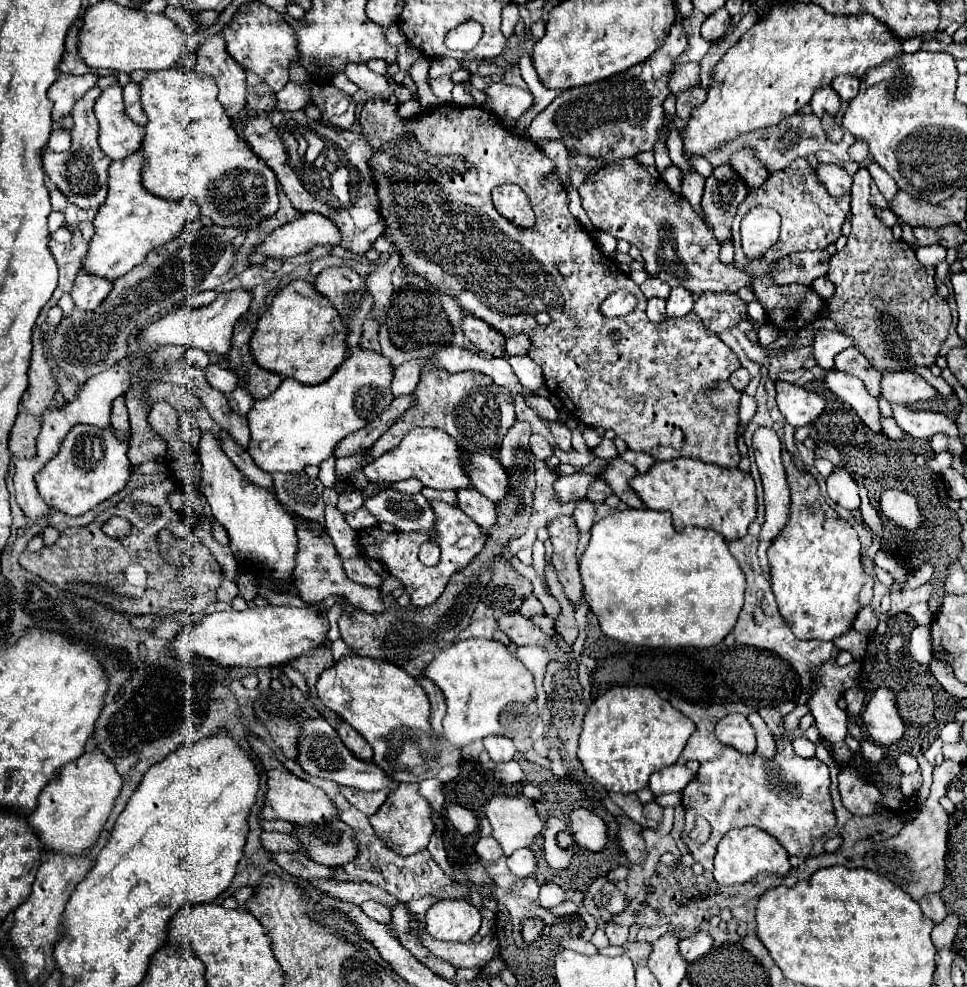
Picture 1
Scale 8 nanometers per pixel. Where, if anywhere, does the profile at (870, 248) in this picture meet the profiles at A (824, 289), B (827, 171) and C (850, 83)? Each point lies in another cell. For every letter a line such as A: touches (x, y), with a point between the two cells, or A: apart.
A: touches (834, 287)
B: touches (851, 185)
C: apart

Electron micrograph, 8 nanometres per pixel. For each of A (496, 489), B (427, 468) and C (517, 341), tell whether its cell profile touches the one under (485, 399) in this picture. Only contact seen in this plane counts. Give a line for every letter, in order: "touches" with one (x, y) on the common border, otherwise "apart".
A: touches (476, 452)
B: touches (414, 428)
C: apart

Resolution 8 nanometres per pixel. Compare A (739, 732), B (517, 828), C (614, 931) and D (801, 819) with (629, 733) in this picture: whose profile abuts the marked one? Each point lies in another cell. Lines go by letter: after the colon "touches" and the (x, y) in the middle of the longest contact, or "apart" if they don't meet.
A: apart
B: apart
C: apart
D: touches (687, 718)

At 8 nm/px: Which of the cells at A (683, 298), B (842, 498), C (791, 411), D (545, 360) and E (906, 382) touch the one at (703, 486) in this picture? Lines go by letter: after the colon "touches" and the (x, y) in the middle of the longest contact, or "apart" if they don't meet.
A: apart
B: apart
C: apart
D: touches (698, 459)
E: apart

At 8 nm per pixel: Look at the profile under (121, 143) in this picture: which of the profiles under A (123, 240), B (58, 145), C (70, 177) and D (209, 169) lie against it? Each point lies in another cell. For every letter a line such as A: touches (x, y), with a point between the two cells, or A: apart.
A: touches (126, 156)
B: apart
C: touches (98, 129)
D: touches (143, 137)

